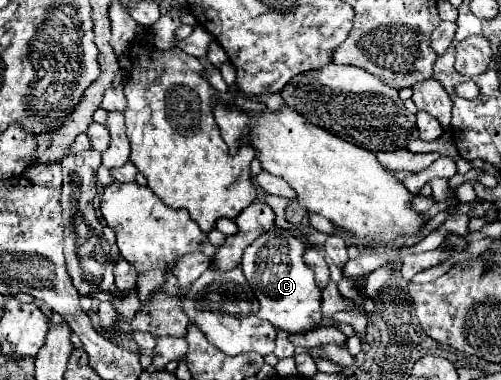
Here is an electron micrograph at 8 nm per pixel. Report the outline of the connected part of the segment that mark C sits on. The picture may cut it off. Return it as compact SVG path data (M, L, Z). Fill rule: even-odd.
M275 225L273 229L269 229L261 237L257 237L245 249L243 263L241 263L241 269L243 269L245 277L247 277L247 283L251 285L255 297L261 303L259 317L261 319L267 319L271 325L275 325L279 329L285 329L289 333L309 331L309 329L315 329L321 323L321 291L319 291L319 287L317 287L315 279L313 279L313 269L303 259L303 253L305 251L307 251L307 245L299 237L295 237L293 233L289 233L283 227L277 227Z

